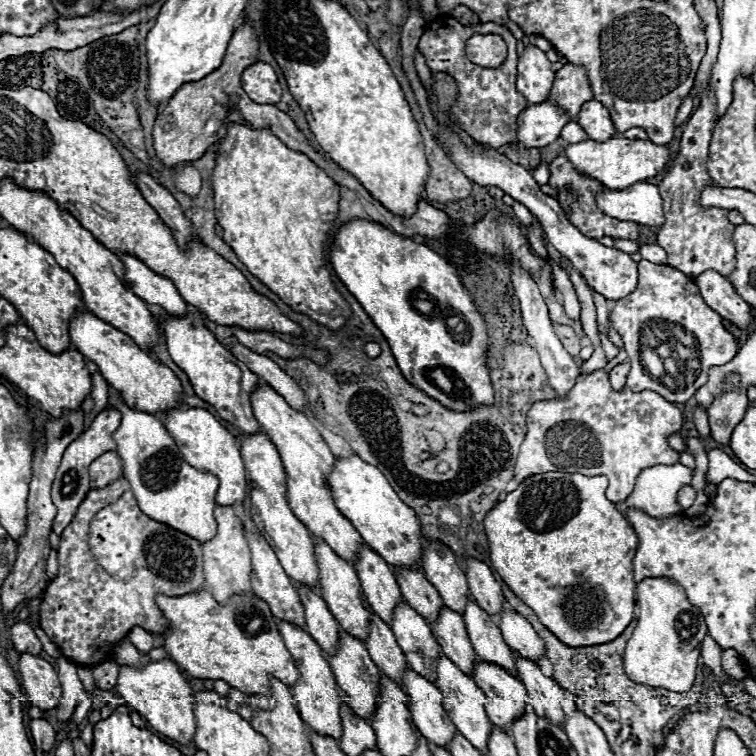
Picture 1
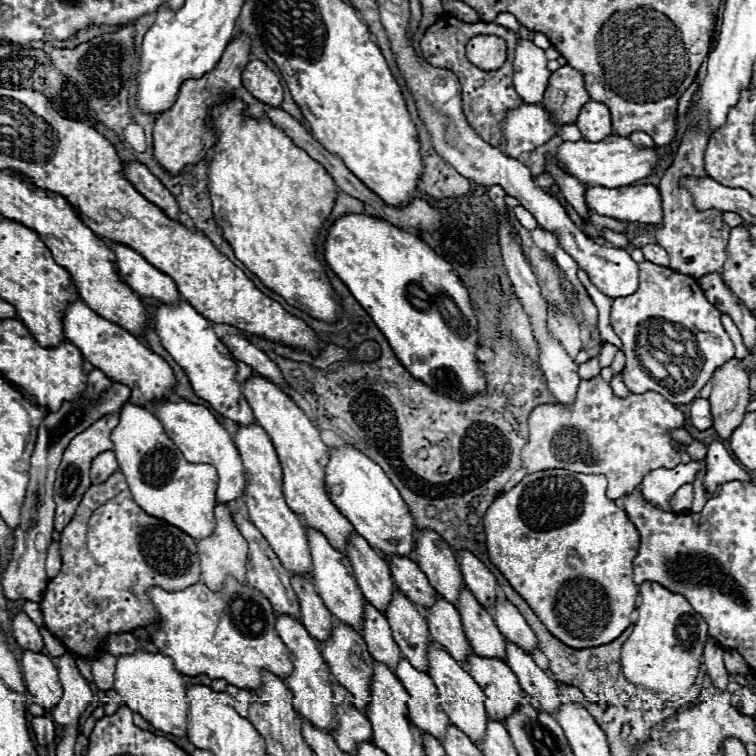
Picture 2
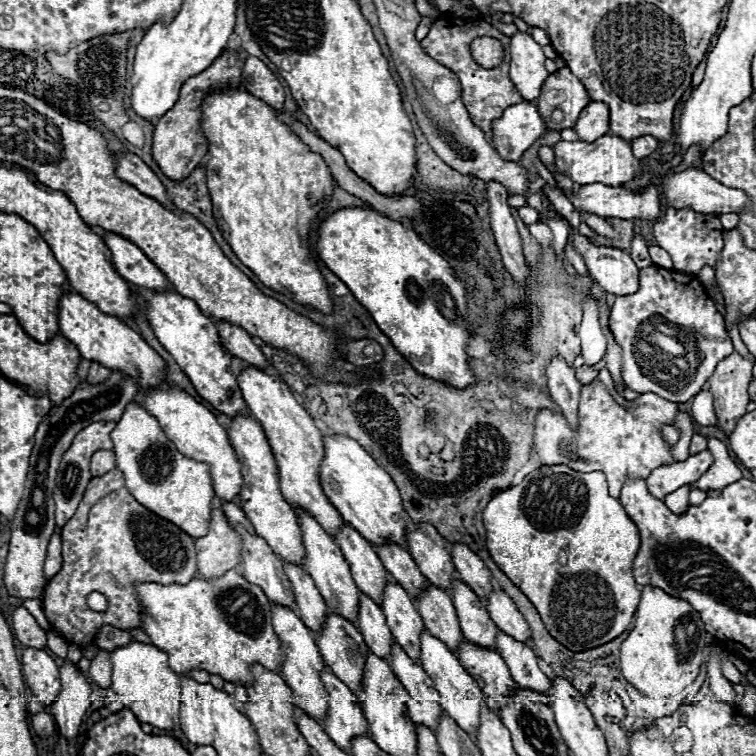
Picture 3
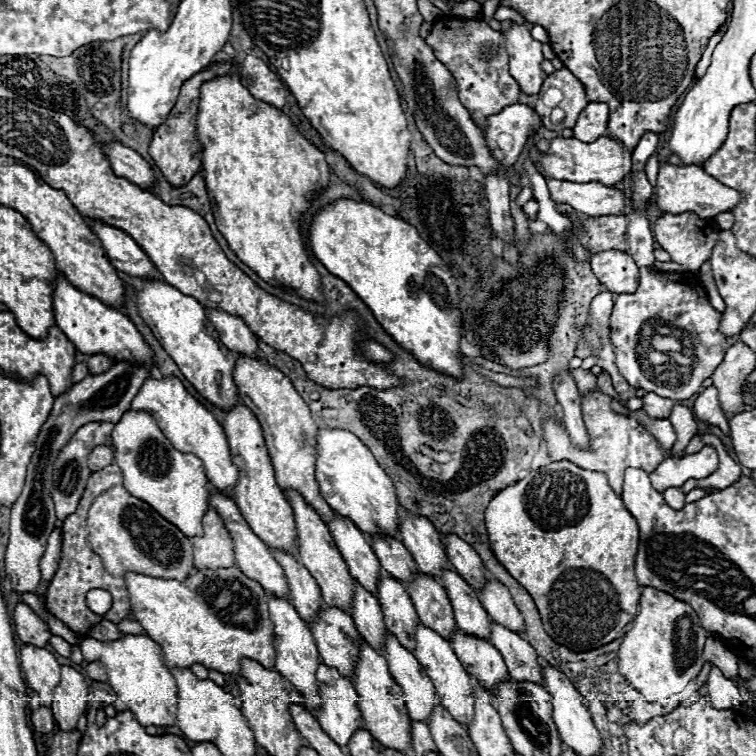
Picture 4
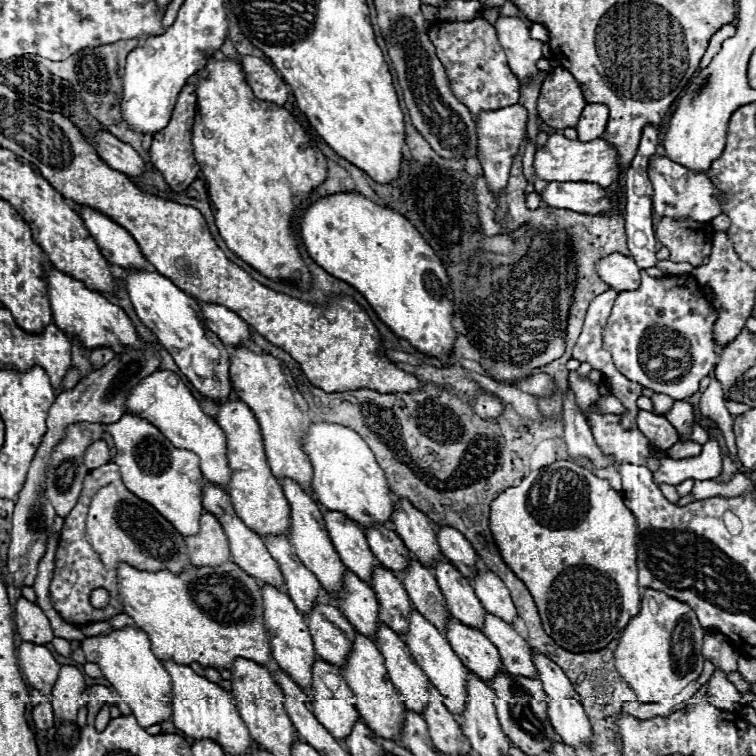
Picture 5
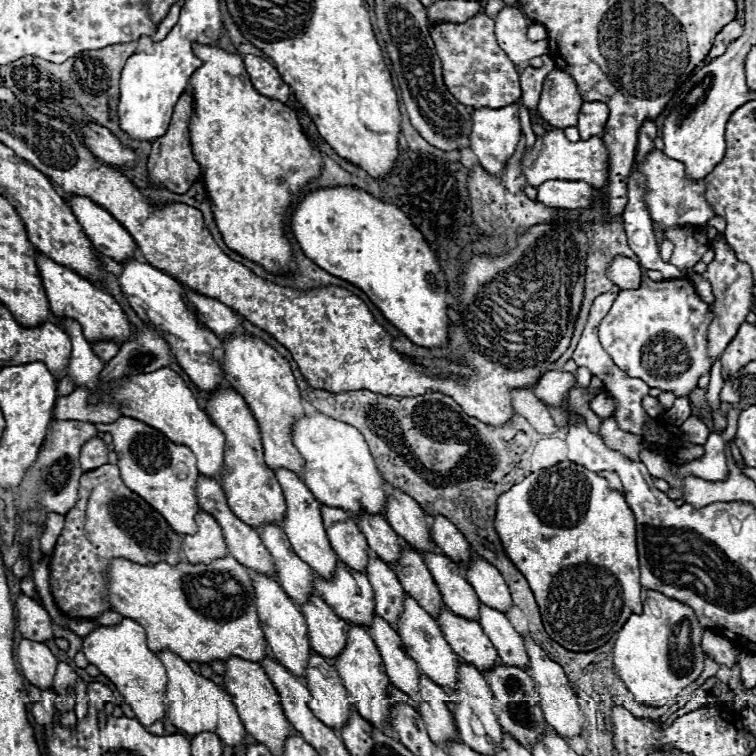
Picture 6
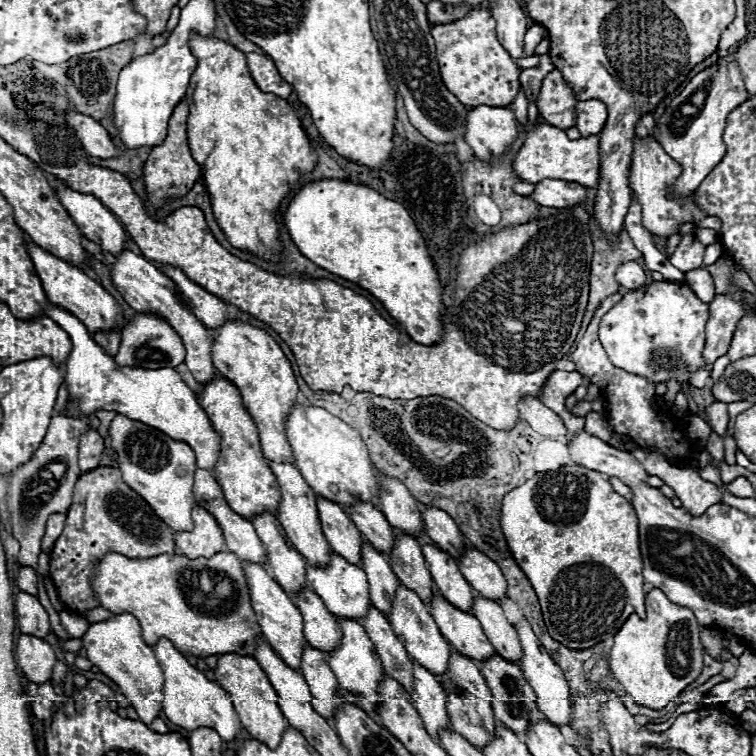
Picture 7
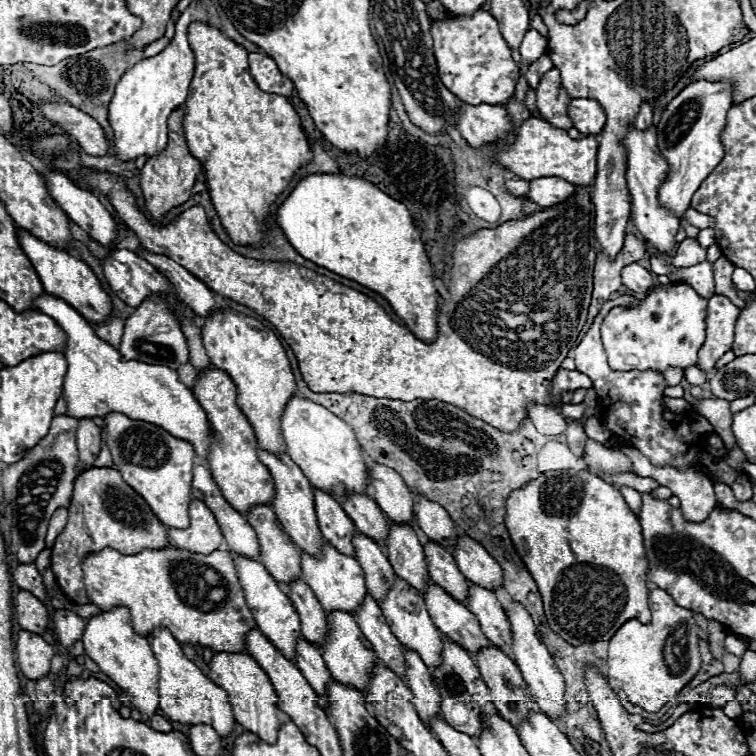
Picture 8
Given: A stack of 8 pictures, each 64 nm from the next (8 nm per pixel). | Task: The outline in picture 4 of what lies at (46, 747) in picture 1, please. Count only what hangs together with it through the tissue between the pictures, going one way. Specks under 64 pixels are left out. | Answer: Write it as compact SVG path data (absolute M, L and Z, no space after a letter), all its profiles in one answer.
M42 706L38 710L31 713L31 722L34 724L34 730L36 732L42 732L42 734L48 734L54 730L54 718L52 718L52 712L48 706Z

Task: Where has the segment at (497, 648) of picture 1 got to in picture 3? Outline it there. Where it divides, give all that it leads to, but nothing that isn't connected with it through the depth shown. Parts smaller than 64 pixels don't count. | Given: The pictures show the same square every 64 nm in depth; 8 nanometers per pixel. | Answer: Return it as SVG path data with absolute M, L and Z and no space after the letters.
M454 580L452 602L458 612L460 628L470 644L480 644L480 648L496 650L496 624L490 620L482 600L460 580Z

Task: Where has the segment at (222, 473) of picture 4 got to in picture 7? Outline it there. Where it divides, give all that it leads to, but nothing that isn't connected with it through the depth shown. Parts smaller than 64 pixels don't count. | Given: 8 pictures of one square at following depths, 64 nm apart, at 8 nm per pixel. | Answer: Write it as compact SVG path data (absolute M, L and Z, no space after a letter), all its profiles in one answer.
M52 304L44 310L44 314L52 318L62 330L66 330L72 340L72 352L66 360L64 380L70 396L78 398L78 410L82 414L92 414L102 408L114 410L122 416L128 416L130 420L144 422L152 428L162 430L172 440L186 442L196 454L198 468L214 470L220 458L220 434L212 428L194 392L184 384L184 380L178 376L174 368L118 368L114 358L108 356L106 350L92 340L86 326L76 316Z

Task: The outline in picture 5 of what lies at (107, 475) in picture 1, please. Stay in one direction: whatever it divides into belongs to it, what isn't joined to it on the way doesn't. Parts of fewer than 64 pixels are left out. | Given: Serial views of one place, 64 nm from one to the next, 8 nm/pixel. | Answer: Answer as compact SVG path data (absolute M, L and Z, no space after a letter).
M100 440L100 442L90 444L90 448L84 454L84 464L90 470L94 470L94 468L100 468L100 466L104 466L108 462L110 462L110 448L106 446L106 442Z

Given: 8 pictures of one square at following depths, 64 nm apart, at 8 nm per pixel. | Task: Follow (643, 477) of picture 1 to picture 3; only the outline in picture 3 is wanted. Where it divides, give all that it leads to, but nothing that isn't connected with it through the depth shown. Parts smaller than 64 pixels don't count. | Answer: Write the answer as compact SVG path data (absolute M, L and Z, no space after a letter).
M704 450L698 456L690 456L684 462L660 466L646 478L646 488L652 496L664 500L670 492L678 490L680 486L696 482L710 468L710 464L712 464L712 454Z

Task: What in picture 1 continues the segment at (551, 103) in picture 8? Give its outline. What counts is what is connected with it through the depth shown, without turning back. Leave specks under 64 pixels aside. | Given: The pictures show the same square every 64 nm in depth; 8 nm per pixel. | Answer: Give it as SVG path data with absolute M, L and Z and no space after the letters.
M566 64L556 72L556 80L552 86L552 92L548 96L548 102L562 106L572 118L578 116L584 102L590 102L594 98L590 80L584 66Z

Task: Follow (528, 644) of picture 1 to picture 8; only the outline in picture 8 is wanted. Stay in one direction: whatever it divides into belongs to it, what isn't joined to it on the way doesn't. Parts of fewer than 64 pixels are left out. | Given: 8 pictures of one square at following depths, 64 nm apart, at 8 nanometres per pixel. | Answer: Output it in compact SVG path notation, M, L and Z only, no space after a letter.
M466 534L458 536L458 544L452 554L456 558L460 572L466 576L468 582L488 588L490 592L502 586L504 576L498 562L478 542L468 538Z

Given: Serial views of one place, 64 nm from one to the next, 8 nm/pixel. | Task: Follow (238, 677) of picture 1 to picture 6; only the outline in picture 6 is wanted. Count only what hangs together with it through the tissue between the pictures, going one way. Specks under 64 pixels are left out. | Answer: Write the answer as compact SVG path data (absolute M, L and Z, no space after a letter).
M232 556L214 560L212 564L190 564L180 562L176 566L170 566L166 562L154 564L154 566L140 566L124 558L114 558L108 572L108 600L114 608L114 612L136 620L146 628L148 648L152 652L170 650L176 656L180 656L184 662L200 662L210 664L214 660L228 660L230 656L240 656L244 660L260 662L264 656L268 656L268 644L258 620L258 608L256 608L256 592L252 586L250 572L238 564Z

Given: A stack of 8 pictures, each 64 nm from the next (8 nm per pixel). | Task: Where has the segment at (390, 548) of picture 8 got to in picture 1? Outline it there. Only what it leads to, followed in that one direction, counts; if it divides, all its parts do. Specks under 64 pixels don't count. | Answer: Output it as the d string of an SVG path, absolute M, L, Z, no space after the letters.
M444 606L440 618L432 624L432 634L442 646L444 656L448 656L462 672L468 672L468 674L474 672L478 656L470 644L470 638L460 614Z

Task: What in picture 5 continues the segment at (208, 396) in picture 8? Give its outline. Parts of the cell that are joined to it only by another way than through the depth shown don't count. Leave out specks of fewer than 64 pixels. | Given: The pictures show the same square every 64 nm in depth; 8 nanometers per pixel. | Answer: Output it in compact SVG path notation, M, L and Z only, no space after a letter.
M228 400L218 404L216 422L228 438L228 462L232 468L232 480L226 486L236 514L246 522L248 528L260 536L288 536L290 534L290 504L284 498L282 486L272 476L264 454L264 442L260 426L252 410L240 400Z

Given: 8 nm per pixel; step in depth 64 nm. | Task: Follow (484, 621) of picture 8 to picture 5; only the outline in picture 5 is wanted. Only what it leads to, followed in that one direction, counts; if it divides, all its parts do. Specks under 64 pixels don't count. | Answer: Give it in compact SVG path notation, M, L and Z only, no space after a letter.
M486 614L484 634L496 644L506 672L512 672L512 676L538 678L530 644L522 636L518 636L510 624L494 614Z

